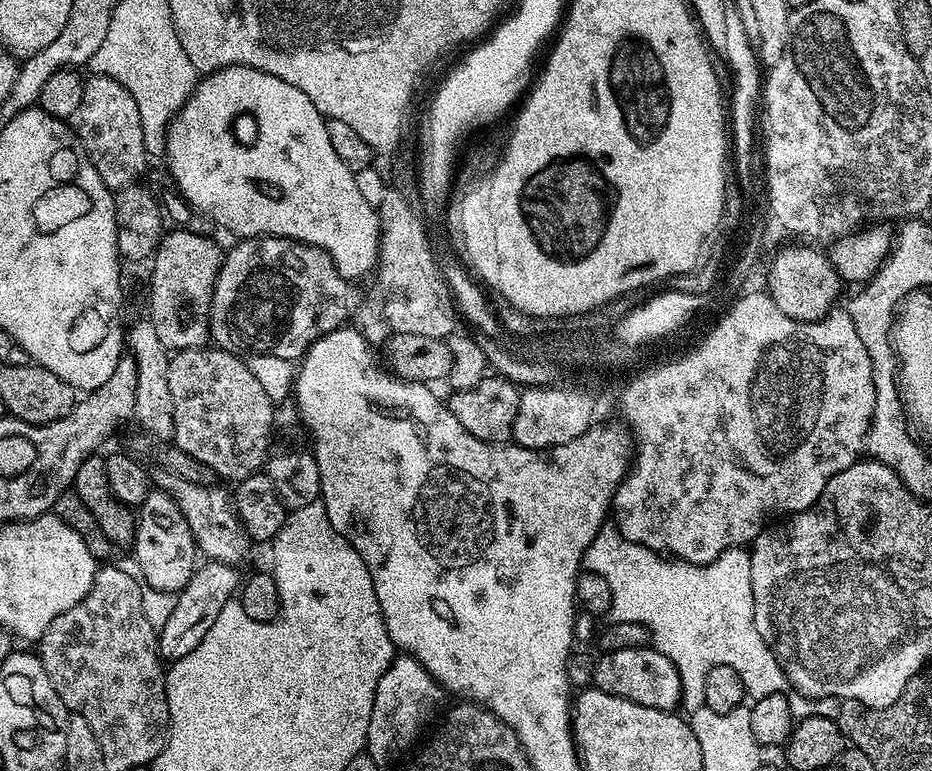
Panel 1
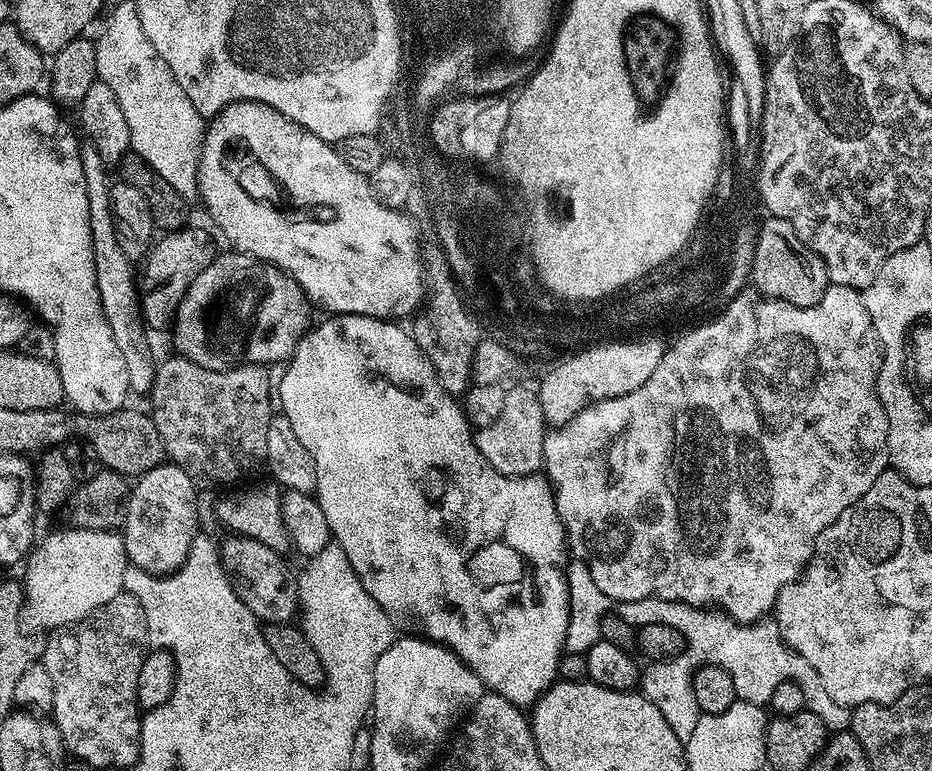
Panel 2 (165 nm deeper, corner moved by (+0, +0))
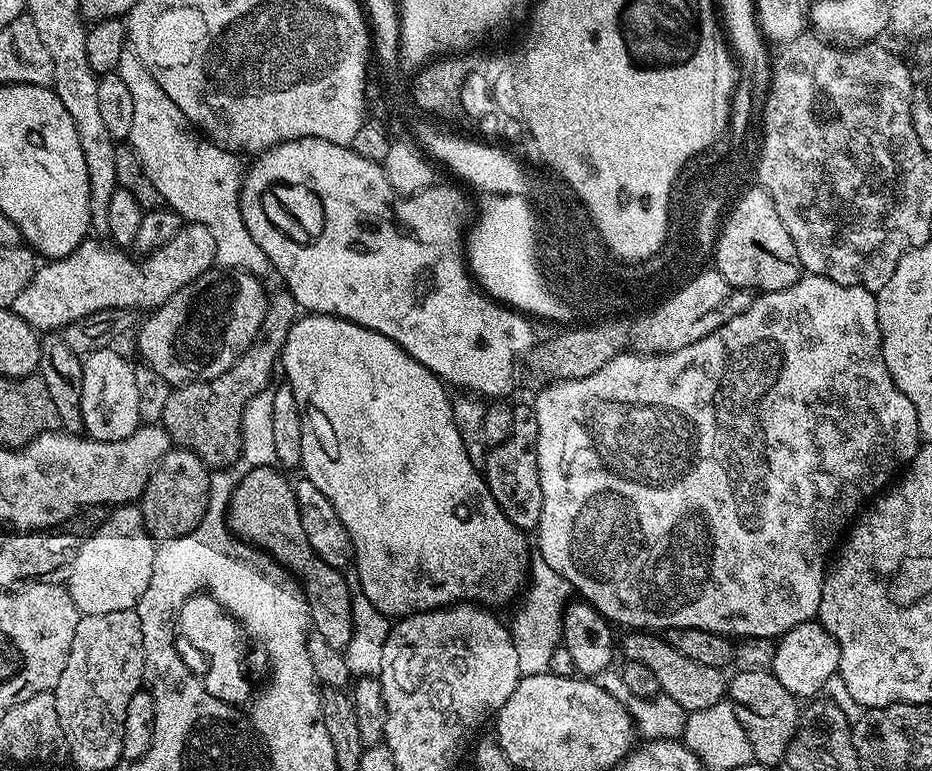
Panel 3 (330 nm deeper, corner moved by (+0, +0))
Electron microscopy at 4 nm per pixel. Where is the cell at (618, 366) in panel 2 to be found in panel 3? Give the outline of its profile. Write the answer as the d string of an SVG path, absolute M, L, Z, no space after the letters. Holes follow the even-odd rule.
M701 270L688 284L682 285L676 293L666 298L643 317L640 329L635 329L634 344L641 353L659 354L677 352L702 338L714 334L730 318L738 318L751 306L754 296L747 288L736 288L722 274L715 270Z

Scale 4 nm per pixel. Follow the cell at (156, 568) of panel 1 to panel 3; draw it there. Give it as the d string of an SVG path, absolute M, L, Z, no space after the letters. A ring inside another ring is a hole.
M176 446L169 450L162 462L158 462L154 474L150 474L150 482L146 482L146 490L138 501L144 525L152 539L163 542L193 532L202 522L202 514L206 514L209 494L209 465L185 448Z

